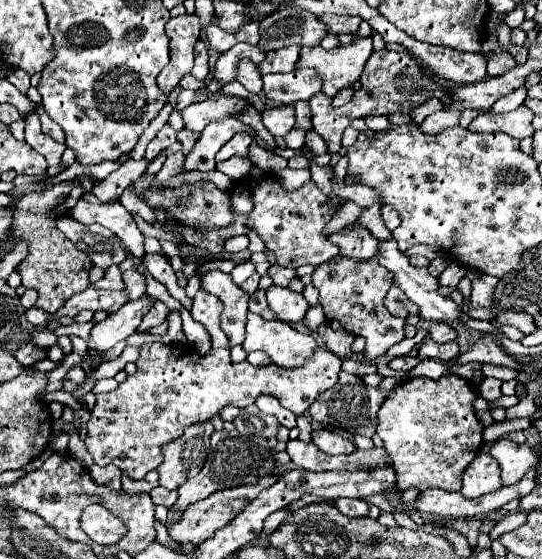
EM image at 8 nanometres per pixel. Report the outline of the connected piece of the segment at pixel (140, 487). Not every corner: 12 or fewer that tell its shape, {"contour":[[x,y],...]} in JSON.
{"contour":[[126,473],[121,477],[122,489],[129,495],[150,493],[145,480],[132,481]]}

